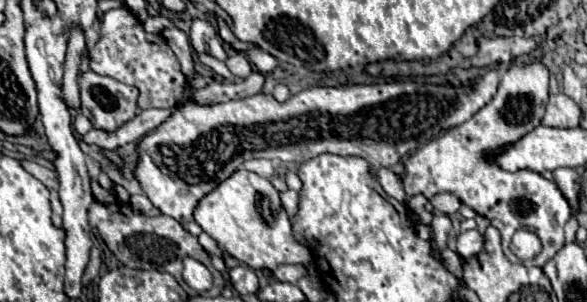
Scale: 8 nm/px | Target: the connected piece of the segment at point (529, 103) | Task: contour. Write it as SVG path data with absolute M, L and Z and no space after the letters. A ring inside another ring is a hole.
M535 56L533 62L515 60L507 66L499 82L499 90L487 106L483 106L469 122L427 142L405 160L403 186L407 196L423 194L431 198L439 192L451 192L459 196L463 204L485 216L501 232L505 256L511 262L523 262L525 266L543 266L565 244L563 226L571 218L571 208L553 180L547 180L533 170L507 172L491 158L501 154L507 146L519 142L519 138L541 124L547 106L547 94L549 70L543 64L543 56ZM517 230L531 230L539 236L543 250L533 260L519 260L511 252L511 238Z

